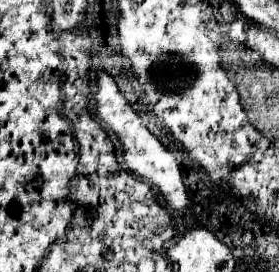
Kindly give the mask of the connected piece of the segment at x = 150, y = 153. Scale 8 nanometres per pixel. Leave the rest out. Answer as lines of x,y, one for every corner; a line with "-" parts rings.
99,73
97,77
97,95
95,95
95,101
97,101
97,117
101,119
101,123
105,123
107,127
111,127
123,147
125,147
125,153
123,153
123,159
125,159
125,165
129,171
141,175
143,179
151,181
163,195
163,201
169,209
175,209
175,211
189,211
191,209
191,201
187,197
187,191
185,191
185,185
181,181
181,169
179,169
179,163
175,159
175,155
163,147
163,143
145,127
143,119
133,111
133,107
127,103
127,99
121,95
121,91
117,89
115,85
115,79
107,73

